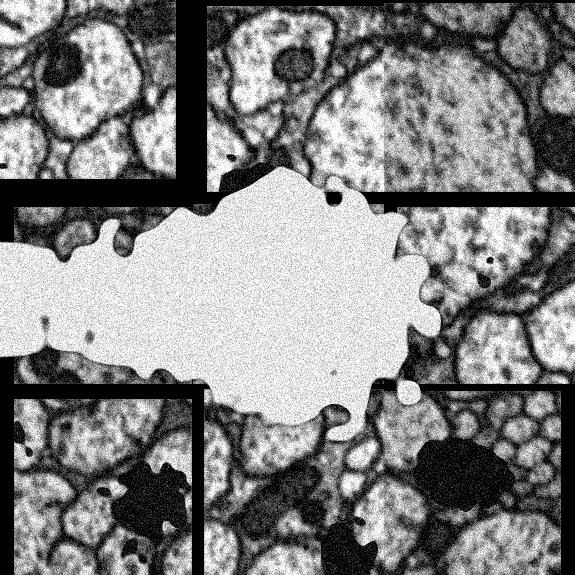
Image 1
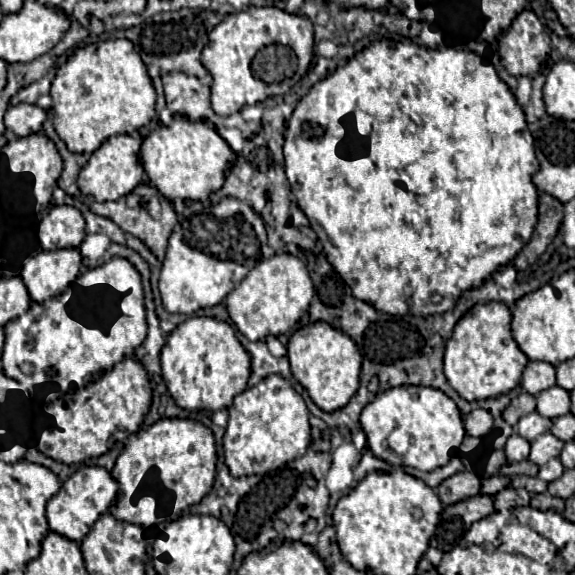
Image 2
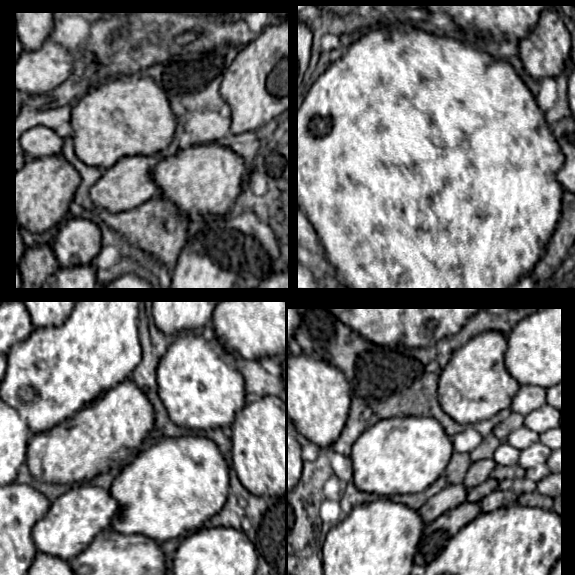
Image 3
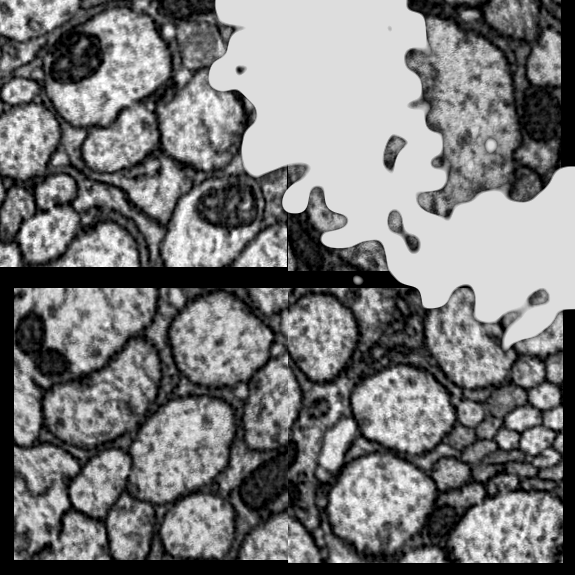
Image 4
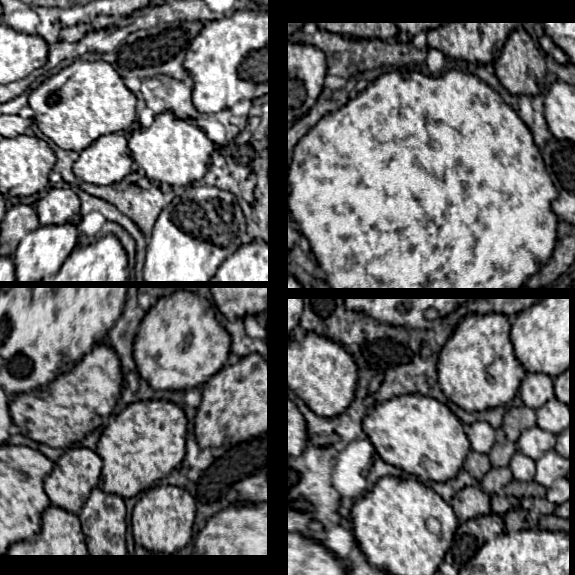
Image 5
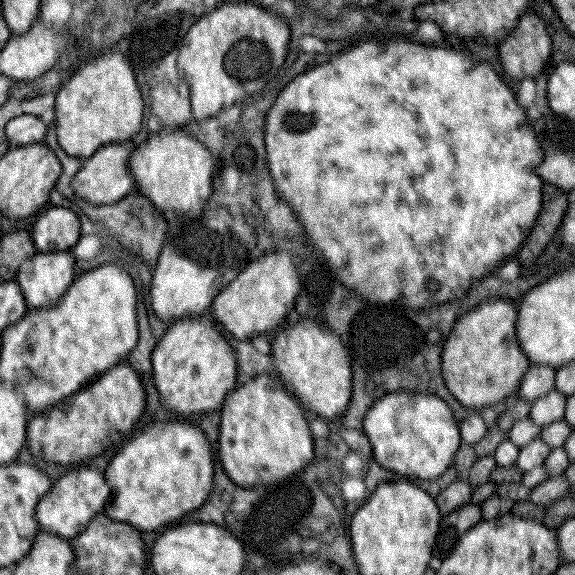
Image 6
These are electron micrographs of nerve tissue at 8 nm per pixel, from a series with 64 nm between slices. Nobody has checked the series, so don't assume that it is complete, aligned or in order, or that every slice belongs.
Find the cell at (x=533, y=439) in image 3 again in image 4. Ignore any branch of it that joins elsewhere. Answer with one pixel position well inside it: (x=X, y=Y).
(x=526, y=416)

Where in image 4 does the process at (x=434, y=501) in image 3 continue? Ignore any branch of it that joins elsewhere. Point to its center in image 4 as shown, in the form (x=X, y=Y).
(x=450, y=474)

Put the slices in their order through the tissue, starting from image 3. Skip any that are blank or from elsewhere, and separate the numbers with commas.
3, 6, 2, 5, 1, 4

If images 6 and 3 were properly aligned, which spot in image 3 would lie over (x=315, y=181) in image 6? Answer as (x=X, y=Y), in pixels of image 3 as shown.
(x=333, y=195)

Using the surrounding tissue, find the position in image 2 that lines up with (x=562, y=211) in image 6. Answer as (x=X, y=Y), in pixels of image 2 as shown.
(x=558, y=223)

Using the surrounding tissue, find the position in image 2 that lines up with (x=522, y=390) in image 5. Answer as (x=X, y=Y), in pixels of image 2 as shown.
(x=524, y=375)

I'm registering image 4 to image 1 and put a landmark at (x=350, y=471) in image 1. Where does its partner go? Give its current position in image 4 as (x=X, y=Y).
(x=326, y=453)

